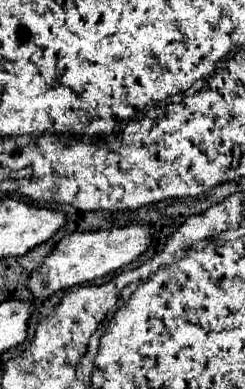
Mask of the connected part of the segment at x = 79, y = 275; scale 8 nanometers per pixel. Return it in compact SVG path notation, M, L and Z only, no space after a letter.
M132 224L114 230L100 230L100 232L70 232L54 246L50 256L46 256L44 262L40 264L40 268L30 274L26 288L34 298L46 298L58 290L98 280L138 258L150 246L152 240L150 234L152 234L150 226L142 224Z

